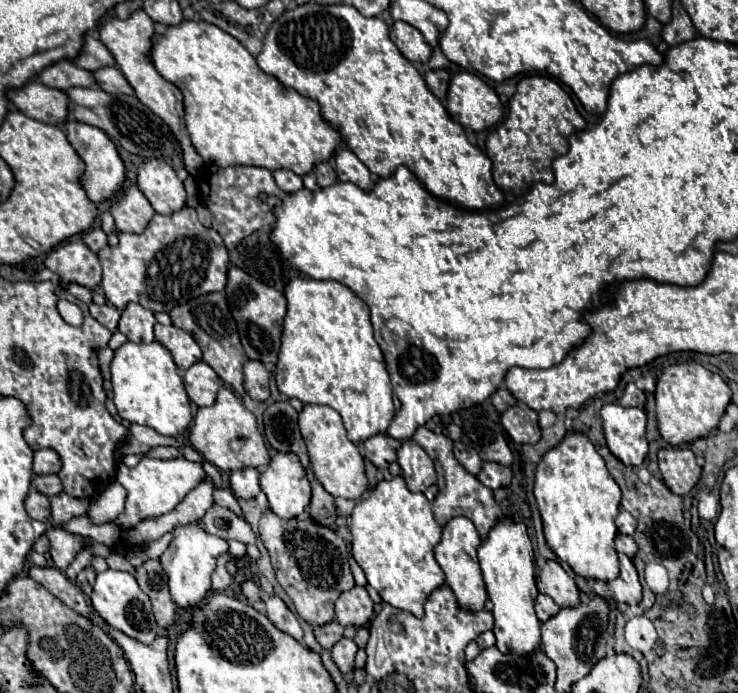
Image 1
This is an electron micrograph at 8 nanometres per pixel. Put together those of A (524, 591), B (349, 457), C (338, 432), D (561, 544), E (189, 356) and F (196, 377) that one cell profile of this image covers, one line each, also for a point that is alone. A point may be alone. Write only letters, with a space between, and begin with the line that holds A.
A
B C
D
E
F

